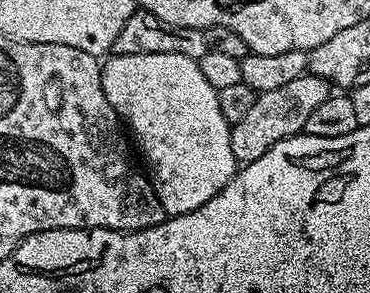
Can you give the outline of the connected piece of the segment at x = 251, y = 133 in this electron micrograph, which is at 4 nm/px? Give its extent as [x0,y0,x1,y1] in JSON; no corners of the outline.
[230,72,329,163]

